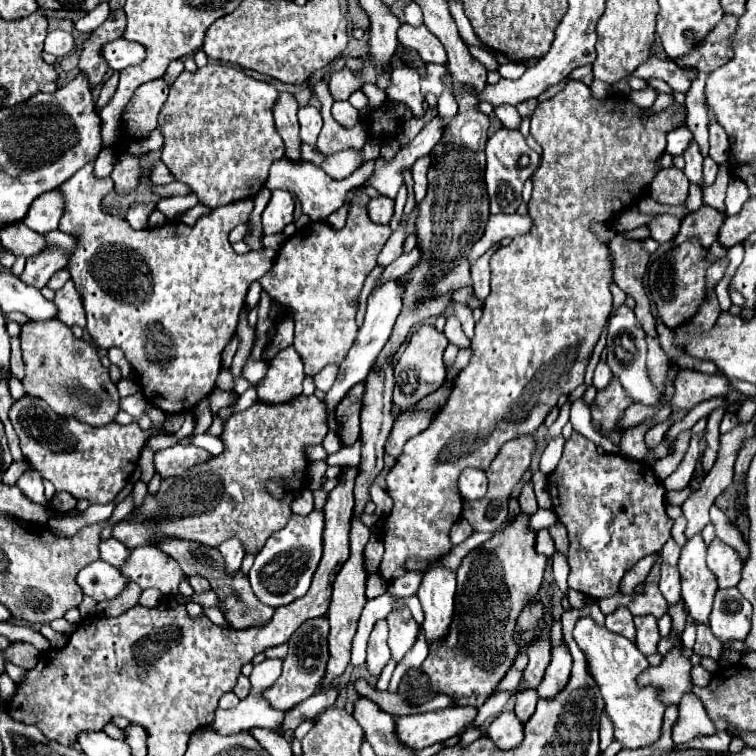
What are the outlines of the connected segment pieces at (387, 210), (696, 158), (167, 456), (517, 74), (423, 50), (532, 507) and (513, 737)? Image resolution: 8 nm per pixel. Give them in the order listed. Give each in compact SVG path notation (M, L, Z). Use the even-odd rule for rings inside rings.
M375 197L367 203L367 213L375 223L389 223L393 217L393 201L385 197Z
M697 143L689 145L689 151L685 151L685 175L691 183L697 187L703 187L703 157L699 153Z
M175 445L155 453L153 465L155 465L155 473L159 473L161 479L167 479L173 475L181 475L183 471L191 469L193 465L205 463L211 457L213 455L209 451L199 449L195 445Z
M507 63L504 65L500 65L498 72L503 78L517 80L523 75L525 70L526 67L523 64Z
M401 25L399 27L399 43L405 47L415 49L425 63L439 63L447 65L447 53L443 43L425 27L411 27L411 25Z
M525 483L523 485L523 491L521 491L521 497L519 497L519 505L521 505L521 513L525 515L535 515L537 513L537 499L535 499L535 493L533 493L533 483Z
M505 711L491 723L487 737L501 749L513 749L523 741L523 723L513 711Z

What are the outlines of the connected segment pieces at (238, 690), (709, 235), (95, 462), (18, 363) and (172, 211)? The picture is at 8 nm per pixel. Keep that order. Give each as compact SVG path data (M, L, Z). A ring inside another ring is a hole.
M241 675L241 677L237 679L237 685L233 687L233 693L235 693L239 699L245 699L245 697L249 695L249 691L251 691L251 681L249 681L249 677Z
M701 207L699 211L687 215L681 223L681 231L679 235L673 239L673 247L681 245L687 239L697 239L701 243L701 247L709 249L713 241L717 241L719 235L719 227L725 221L725 215L721 215L719 211L713 211L711 207Z
M21 397L9 409L9 419L15 433L21 439L21 451L25 459L49 479L57 491L67 491L75 499L87 499L89 503L111 503L117 493L127 485L127 479L137 467L139 451L149 439L147 433L137 425L109 423L103 427L91 427L77 419L65 419L37 397Z
M19 337L11 339L11 365L9 371L15 379L23 379L23 359L21 359L21 347L19 347Z
M191 193L191 195L187 195L187 197L167 197L167 199L161 199L161 201L157 203L157 209L165 215L167 221L177 221L177 215L179 215L179 213L189 211L189 209L195 207L197 203L199 203L197 195Z

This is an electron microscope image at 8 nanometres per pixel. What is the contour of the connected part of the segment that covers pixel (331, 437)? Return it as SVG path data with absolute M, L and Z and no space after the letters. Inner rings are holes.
M329 431L327 435L325 435L325 439L323 439L323 449L327 451L327 453L337 453L339 449L341 449L341 441L337 439L337 435L333 433L333 431Z

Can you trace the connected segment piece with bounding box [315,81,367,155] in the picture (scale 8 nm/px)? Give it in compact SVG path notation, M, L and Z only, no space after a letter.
M325 81L315 83L317 99L321 101L321 115L323 115L323 121L325 121L325 125L319 133L319 139L317 139L319 153L333 155L333 153L339 153L343 149L363 149L363 145L367 141L365 127L363 125L355 125L353 129L341 127L331 115L333 101L329 99L329 93L325 91L325 87L327 87Z

